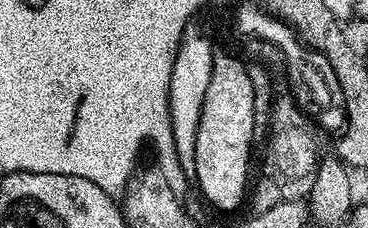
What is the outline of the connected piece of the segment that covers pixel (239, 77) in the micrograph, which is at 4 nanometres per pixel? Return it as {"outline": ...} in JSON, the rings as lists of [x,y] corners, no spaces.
{"outline":[[[217,51],[213,58],[213,69],[210,73],[210,84],[206,89],[205,102],[202,104],[201,121],[198,122],[197,132],[197,154],[196,154],[196,179],[195,183],[200,184],[200,192],[213,204],[216,208],[221,208],[224,212],[232,212],[240,203],[245,203],[244,191],[246,193],[250,188],[250,180],[248,184],[248,163],[252,160],[252,143],[254,143],[254,86],[250,86],[250,74],[248,73],[248,64],[245,61],[240,61],[236,56],[227,56],[226,53]]]}

